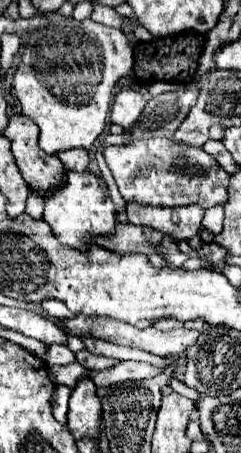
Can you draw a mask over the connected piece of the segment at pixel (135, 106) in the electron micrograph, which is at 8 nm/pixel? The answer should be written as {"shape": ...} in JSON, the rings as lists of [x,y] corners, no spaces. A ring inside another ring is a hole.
{"shape":[[[123,86],[115,100],[113,100],[113,106],[111,106],[111,122],[115,124],[121,124],[123,128],[129,128],[133,126],[133,122],[139,118],[141,110],[145,108],[147,100],[130,88],[129,86]]]}

